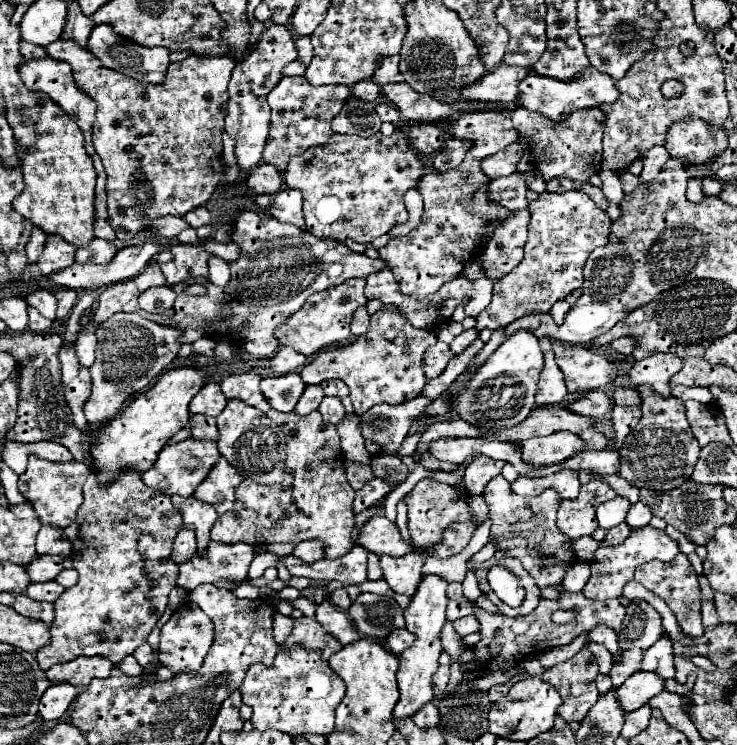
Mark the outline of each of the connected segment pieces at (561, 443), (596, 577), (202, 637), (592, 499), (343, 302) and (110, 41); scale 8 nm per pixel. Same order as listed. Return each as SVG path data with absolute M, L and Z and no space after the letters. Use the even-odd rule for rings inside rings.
M555 432L549 436L535 436L521 444L525 462L533 466L563 462L585 448L585 442L573 432Z
M643 526L637 532L631 532L629 538L619 544L619 546L599 546L595 552L591 564L591 578L583 588L583 594L591 600L609 600L609 598L619 598L623 592L623 584L633 578L633 572L639 564L649 562L649 560L661 560L661 562L671 562L679 554L679 544L671 540L665 532L655 530L653 526Z
M183 602L185 606L177 608L167 624L161 628L159 644L159 664L169 668L173 674L179 672L197 672L201 668L211 644L213 644L213 622L201 612L193 602Z
M591 480L583 484L577 498L561 502L557 512L557 528L573 540L593 534L597 530L597 506L613 498L617 498L617 492L605 482Z
M347 280L339 286L331 286L323 292L317 292L317 294L311 294L309 300L299 308L299 312L291 314L277 330L275 330L275 338L279 340L281 346L289 346L305 356L313 356L317 354L321 348L325 346L331 346L331 344L341 344L341 342L347 342L351 338L351 330L349 330L349 324L351 324L351 318L353 318L353 312L361 306L365 306L365 280Z
M97 24L93 26L91 30L91 36L89 36L89 50L101 60L101 64L105 68L111 68L111 70L117 70L125 76L131 76L135 80L143 80L143 82L161 82L165 78L165 70L169 66L169 50L161 48L161 46L155 46L155 48L147 48L147 46L141 46L141 44L133 44L129 38L123 38L119 36L111 24Z

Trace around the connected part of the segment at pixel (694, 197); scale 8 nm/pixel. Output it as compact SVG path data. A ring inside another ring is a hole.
M691 178L691 180L689 180L687 200L691 200L691 202L701 202L701 200L705 200L705 194L703 194L703 182L701 182L701 178Z

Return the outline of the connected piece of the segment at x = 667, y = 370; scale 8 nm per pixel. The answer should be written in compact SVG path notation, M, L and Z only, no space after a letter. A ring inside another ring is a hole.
M651 354L639 362L633 364L629 370L629 380L635 388L649 386L653 388L661 398L671 396L669 378L681 368L681 360L677 356L669 354Z

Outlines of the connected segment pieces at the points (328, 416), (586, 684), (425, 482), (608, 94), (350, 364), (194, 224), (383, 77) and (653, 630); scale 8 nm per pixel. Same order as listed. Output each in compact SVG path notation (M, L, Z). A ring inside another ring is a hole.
M325 396L321 406L319 406L319 412L323 416L323 420L327 424L339 424L343 418L345 418L345 410L343 410L343 404L339 398L331 398L331 396Z
M589 650L577 652L573 658L555 664L543 674L543 680L553 684L563 698L557 714L567 722L579 722L585 718L585 712L597 702L595 676L599 674L597 662Z
M423 478L415 484L415 488L407 494L407 524L409 524L409 534L419 550L427 550L433 546L437 540L441 540L441 532L455 520L467 520L469 518L469 508L465 502L465 494L457 492L453 486L437 482L433 478Z
M589 66L585 72L581 72L579 76L575 76L569 82L531 72L531 76L521 82L521 96L517 102L529 110L537 110L537 112L549 116L551 120L561 120L567 114L571 114L573 110L587 108L587 106L591 108L591 106L601 106L601 104L613 104L617 98L619 98L619 90L615 86L615 80L609 74L603 74Z
M385 306L371 316L371 326L353 344L319 352L309 358L301 368L301 378L305 384L321 384L329 378L339 378L349 386L349 398L359 414L367 412L371 406L387 402L401 404L419 394L427 376L423 372L423 354L429 346L437 342L433 332L421 332L411 326L411 322L397 312L395 306Z
M201 206L201 208L195 208L193 212L185 214L183 218L187 220L187 224L189 224L191 228L199 228L199 226L205 226L205 224L213 224L213 218L211 218L209 210L203 208L203 206Z
M399 54L389 56L389 58L381 58L381 60L379 60L379 66L377 66L375 74L373 74L375 82L377 82L377 84L401 82L403 76L401 76L401 72L399 72L399 60L401 60Z
M649 602L631 604L623 620L623 628L617 634L621 647L621 658L613 658L611 680L615 686L621 686L625 678L635 674L641 664L641 656L663 635L661 616Z

